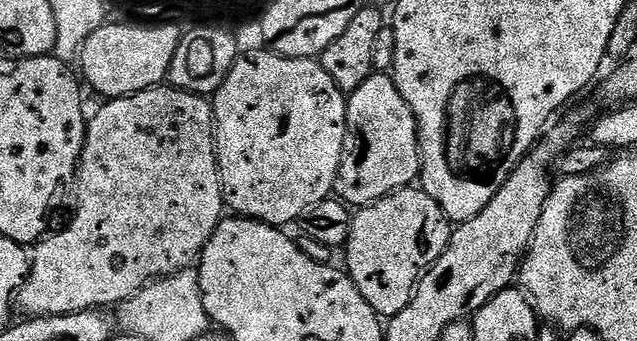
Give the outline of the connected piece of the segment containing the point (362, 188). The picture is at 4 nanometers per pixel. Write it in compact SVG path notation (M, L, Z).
M373 73L365 81L365 85L350 92L347 100L347 136L334 194L346 203L348 208L358 209L412 186L420 175L419 127L415 123L413 113L405 97L401 97L394 78L387 73Z

